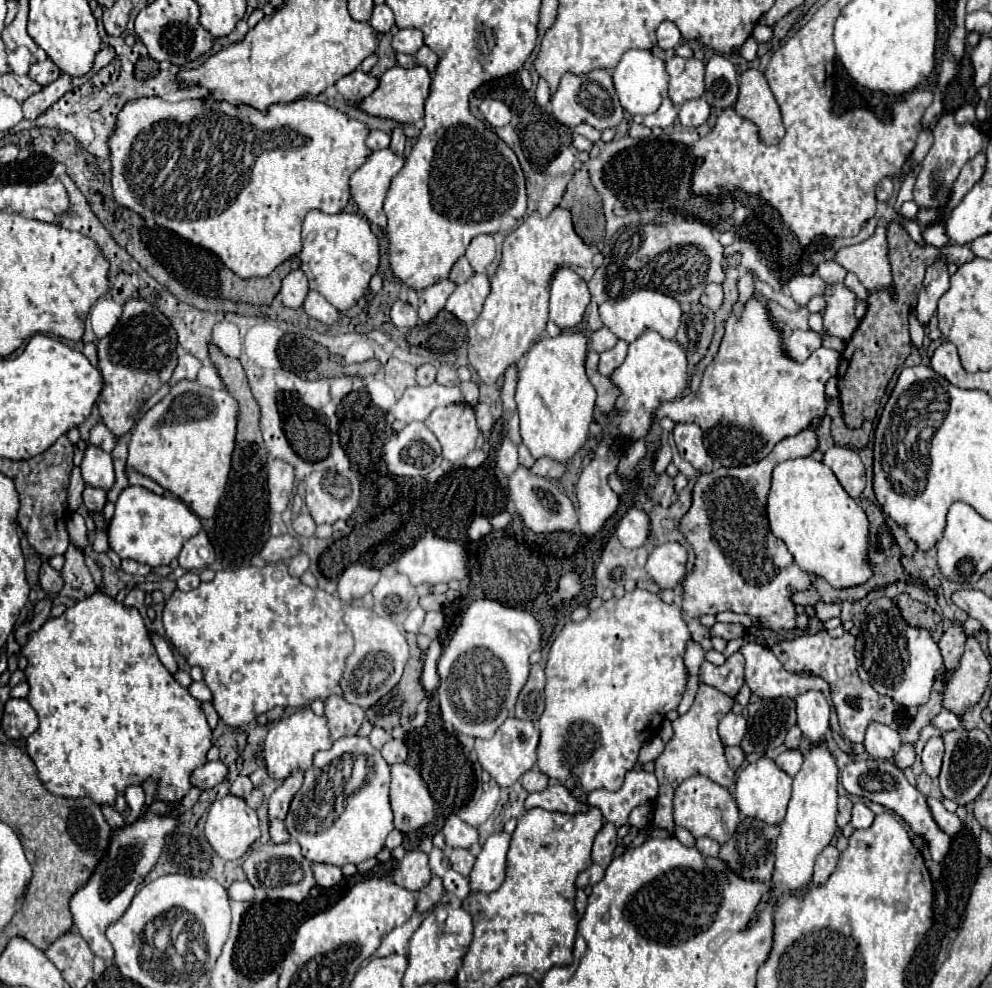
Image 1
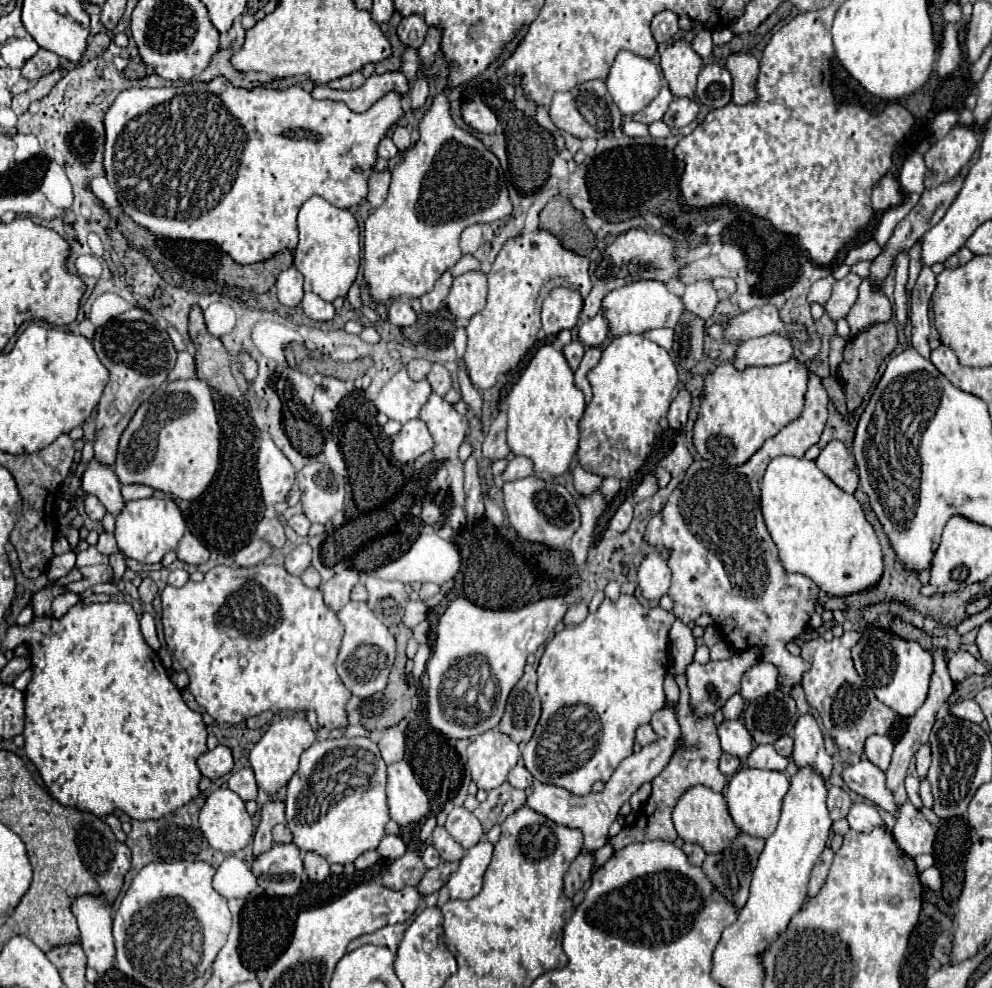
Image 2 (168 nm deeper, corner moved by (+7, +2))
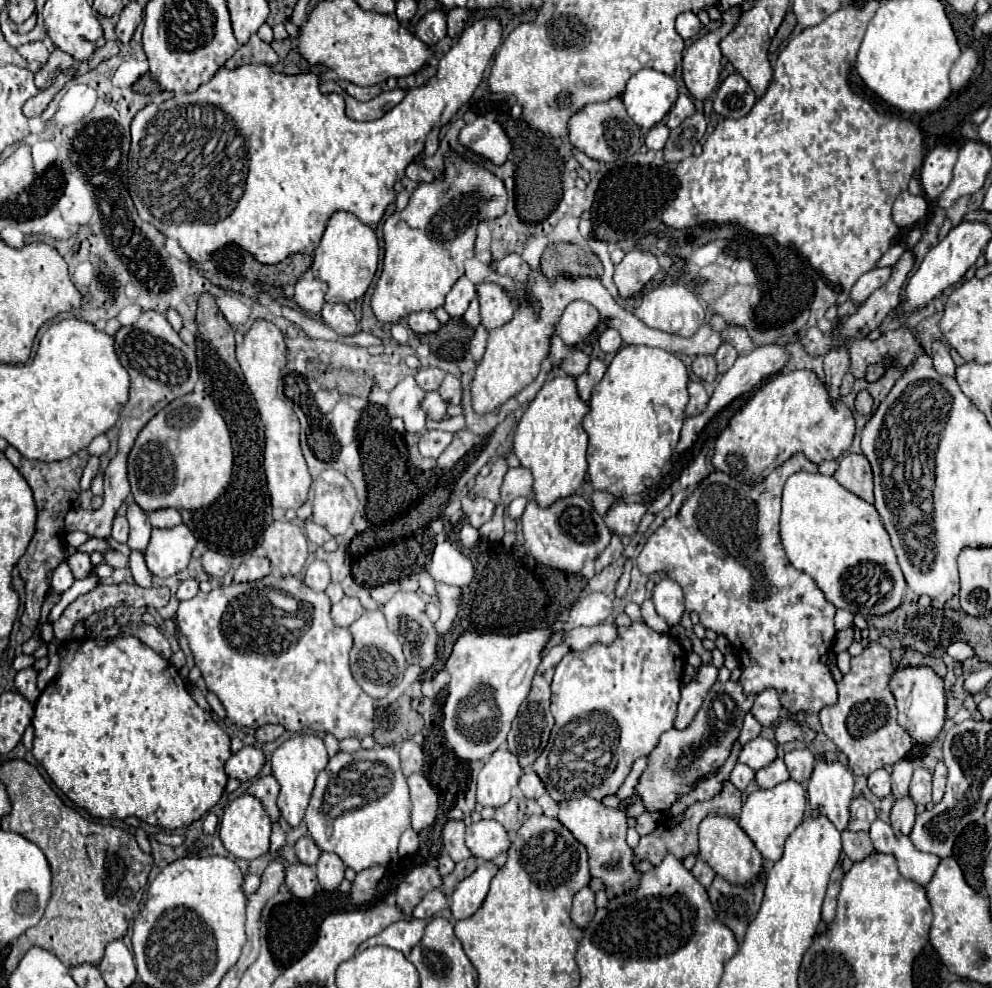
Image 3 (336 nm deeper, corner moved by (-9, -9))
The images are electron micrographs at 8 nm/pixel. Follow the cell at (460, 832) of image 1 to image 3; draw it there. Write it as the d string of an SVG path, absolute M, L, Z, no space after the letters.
M482 819L466 827L466 847L476 859L490 861L498 857L502 851L508 851L510 841L508 841L508 833L498 821Z

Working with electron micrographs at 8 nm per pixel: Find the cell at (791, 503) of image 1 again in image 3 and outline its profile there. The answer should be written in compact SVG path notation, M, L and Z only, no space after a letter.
M794 473L782 493L782 517L780 517L780 537L788 561L802 573L810 575L816 585L824 591L826 599L834 603L838 609L846 609L850 613L884 615L894 611L906 593L906 581L902 569L898 565L896 553L892 549L890 537L880 523L880 515L874 505L856 497L848 489L844 489L834 477L822 473Z

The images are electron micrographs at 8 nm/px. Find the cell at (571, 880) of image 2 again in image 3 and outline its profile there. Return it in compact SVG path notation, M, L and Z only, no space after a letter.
M586 885L584 889L580 889L574 897L574 907L572 907L572 921L578 927L586 927L588 921L594 917L596 913L596 905L594 905L594 891Z

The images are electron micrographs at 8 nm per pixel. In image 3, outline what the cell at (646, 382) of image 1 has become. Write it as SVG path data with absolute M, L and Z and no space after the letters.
M626 345L610 361L604 379L592 391L592 399L590 399L588 405L590 405L590 413L584 417L584 431L588 433L588 475L590 475L592 487L600 489L600 491L608 491L614 497L632 497L632 495L638 495L638 493L646 491L660 477L664 465L670 461L670 457L674 453L674 447L678 443L680 429L682 429L682 423L684 423L684 417L686 417L684 409L688 405L688 371L686 371L686 365L676 355L672 355L672 353L664 351L664 349L646 347L646 345Z

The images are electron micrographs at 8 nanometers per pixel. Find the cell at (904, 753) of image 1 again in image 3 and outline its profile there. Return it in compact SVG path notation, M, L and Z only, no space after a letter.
M906 795L894 803L892 813L890 813L890 825L892 825L892 829L896 829L896 833L910 835L914 821L916 821L916 805L914 805L912 797Z

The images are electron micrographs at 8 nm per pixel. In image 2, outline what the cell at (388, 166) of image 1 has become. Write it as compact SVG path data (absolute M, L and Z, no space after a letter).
M384 170L384 172L376 172L370 176L368 180L368 186L370 186L370 192L368 192L368 202L378 208L384 200L386 200L386 194L388 194L388 186L390 186L390 172Z

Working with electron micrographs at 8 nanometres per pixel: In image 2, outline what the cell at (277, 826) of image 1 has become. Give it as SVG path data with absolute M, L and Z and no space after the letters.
M276 824L274 830L272 830L272 834L274 834L274 842L276 844L288 844L288 842L292 842L292 832L288 830L286 824Z

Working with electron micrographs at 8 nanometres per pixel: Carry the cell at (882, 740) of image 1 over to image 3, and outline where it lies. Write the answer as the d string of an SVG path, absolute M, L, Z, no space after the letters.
M900 759L898 763L892 765L892 793L896 799L908 795L912 773L914 773L914 765L908 759Z

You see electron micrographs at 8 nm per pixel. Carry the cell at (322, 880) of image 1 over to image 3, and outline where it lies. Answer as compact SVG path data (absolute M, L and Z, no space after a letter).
M322 853L316 863L316 873L322 889L336 891L344 881L344 863L336 853Z

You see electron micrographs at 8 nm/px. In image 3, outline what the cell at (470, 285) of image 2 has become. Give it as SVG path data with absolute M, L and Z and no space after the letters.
M480 283L476 285L478 301L480 301L480 317L486 331L492 331L512 319L514 305L502 287L496 283Z

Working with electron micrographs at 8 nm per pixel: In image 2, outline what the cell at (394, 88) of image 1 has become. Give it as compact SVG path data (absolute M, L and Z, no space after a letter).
M386 72L382 76L380 74L370 76L356 90L332 90L330 86L316 84L312 88L312 96L318 98L318 100L324 100L324 98L338 100L338 102L344 102L354 112L366 112L372 104L376 104L390 90L406 94L408 88L410 88L408 80L406 80L406 76L402 72Z

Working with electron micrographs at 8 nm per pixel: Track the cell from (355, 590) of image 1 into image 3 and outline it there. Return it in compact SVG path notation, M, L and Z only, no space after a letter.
M344 597L340 603L332 605L332 619L340 627L350 627L362 613L364 607L356 597Z

